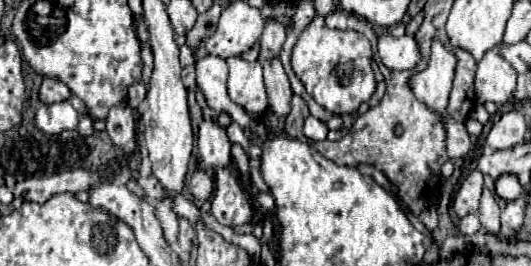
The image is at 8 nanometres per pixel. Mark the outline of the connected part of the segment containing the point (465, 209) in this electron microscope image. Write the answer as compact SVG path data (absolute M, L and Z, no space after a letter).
M474 170L460 186L456 198L454 198L454 212L458 214L458 218L468 216L478 212L478 200L482 196L484 190L484 180L482 180L482 172Z

